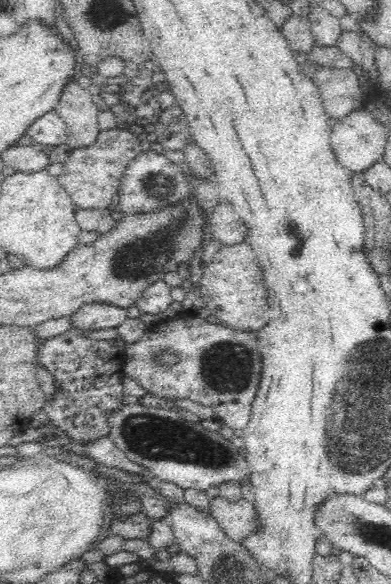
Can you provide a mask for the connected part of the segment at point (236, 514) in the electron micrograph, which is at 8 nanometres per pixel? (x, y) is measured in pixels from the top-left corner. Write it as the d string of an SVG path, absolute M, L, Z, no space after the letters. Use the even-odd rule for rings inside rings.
M222 496L211 498L209 514L216 520L221 529L236 542L255 531L257 512L252 502L241 499L238 502L229 502Z

